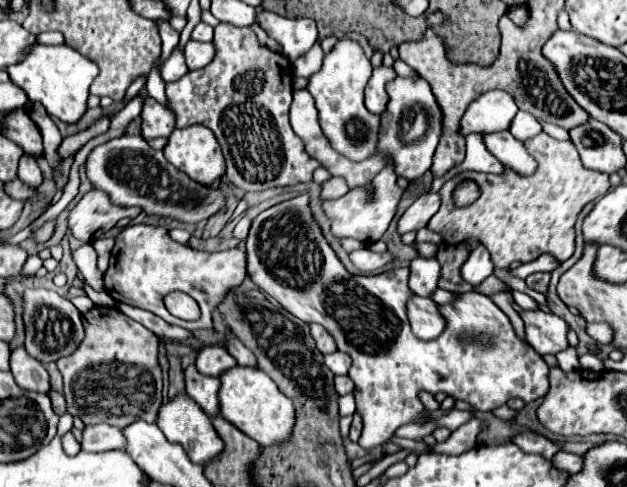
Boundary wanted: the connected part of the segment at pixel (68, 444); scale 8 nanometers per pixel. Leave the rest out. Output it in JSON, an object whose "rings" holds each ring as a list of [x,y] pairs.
{"rings":[[[72,433],[62,435],[62,449],[64,449],[66,455],[76,455],[76,453],[80,451],[80,445],[78,445],[78,441],[74,439]]]}

